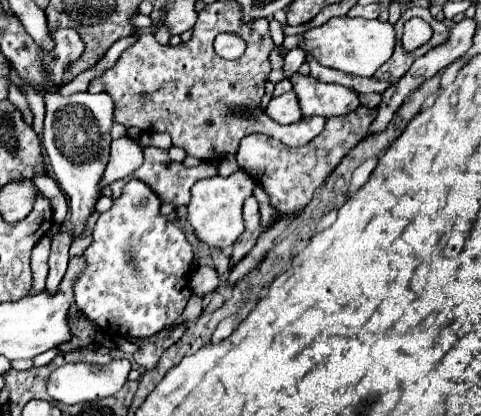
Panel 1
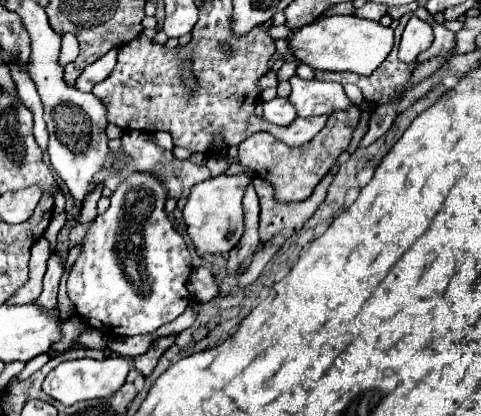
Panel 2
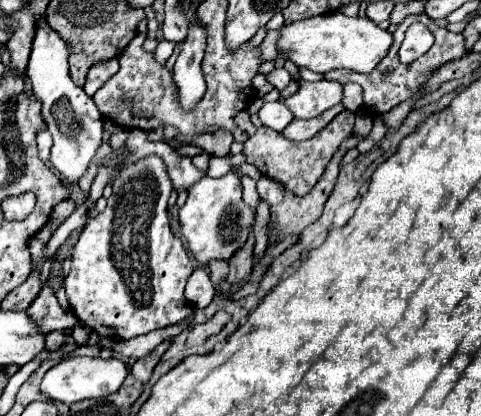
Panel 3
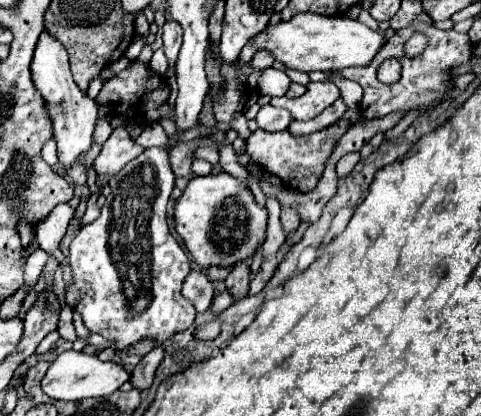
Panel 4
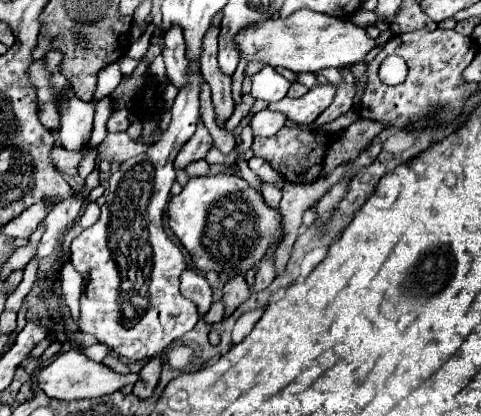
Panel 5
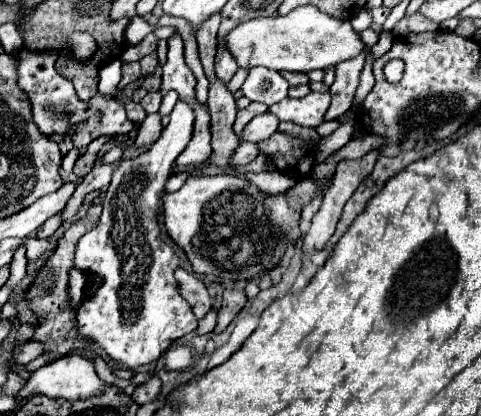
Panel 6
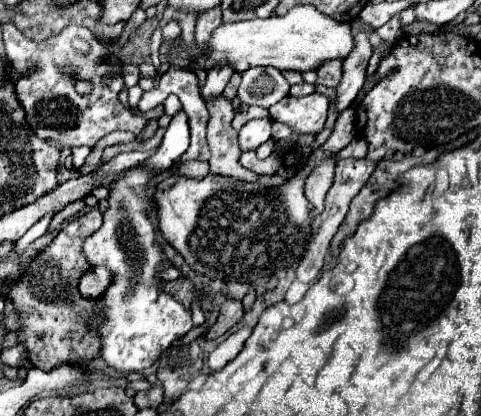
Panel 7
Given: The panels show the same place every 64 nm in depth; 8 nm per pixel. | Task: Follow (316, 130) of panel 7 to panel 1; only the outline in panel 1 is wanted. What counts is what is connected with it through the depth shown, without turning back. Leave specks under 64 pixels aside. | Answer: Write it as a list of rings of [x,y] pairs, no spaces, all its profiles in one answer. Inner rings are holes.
[[[294,74],[290,82],[298,98],[302,116],[344,116],[360,106],[358,94],[340,84],[324,84],[312,80],[312,76],[300,74]]]

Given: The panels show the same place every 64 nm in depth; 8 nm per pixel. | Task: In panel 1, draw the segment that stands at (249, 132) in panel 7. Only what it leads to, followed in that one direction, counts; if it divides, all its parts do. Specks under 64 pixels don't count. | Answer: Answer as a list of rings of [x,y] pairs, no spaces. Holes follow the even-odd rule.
[[[294,92],[282,94],[282,96],[274,96],[270,100],[270,104],[264,110],[272,120],[276,120],[278,124],[292,124],[296,120],[300,120],[300,106],[296,104],[296,96]]]

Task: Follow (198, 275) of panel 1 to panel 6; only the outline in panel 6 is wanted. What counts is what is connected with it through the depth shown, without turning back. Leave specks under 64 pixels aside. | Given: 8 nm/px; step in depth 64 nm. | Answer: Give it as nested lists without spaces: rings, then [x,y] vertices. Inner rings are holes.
[[[176,268],[174,278],[180,284],[180,294],[190,304],[192,312],[196,314],[196,318],[202,320],[206,316],[206,312],[210,310],[210,296],[208,296],[208,290],[206,290],[204,282],[198,280],[194,274],[188,274],[182,268]]]

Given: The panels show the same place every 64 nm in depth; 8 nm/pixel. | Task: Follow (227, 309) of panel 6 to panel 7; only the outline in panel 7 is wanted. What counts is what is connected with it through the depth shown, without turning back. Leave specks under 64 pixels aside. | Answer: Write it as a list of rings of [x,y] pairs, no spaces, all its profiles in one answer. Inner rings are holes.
[[[228,298],[228,302],[224,302],[224,306],[220,308],[220,314],[218,314],[218,320],[216,324],[204,334],[204,338],[212,340],[212,338],[218,338],[222,334],[226,334],[234,324],[238,324],[244,316],[244,310],[242,310],[242,302],[236,302],[232,298]]]

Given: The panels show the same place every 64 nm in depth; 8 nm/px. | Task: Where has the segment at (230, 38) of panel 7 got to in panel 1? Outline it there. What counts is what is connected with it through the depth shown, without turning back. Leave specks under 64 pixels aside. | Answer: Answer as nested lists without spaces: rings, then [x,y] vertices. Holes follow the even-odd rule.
[[[330,18],[326,24],[310,28],[302,34],[298,48],[306,54],[316,58],[326,68],[334,68],[340,72],[356,74],[356,76],[372,76],[390,56],[396,44],[394,26],[380,20],[366,20],[366,18]]]

